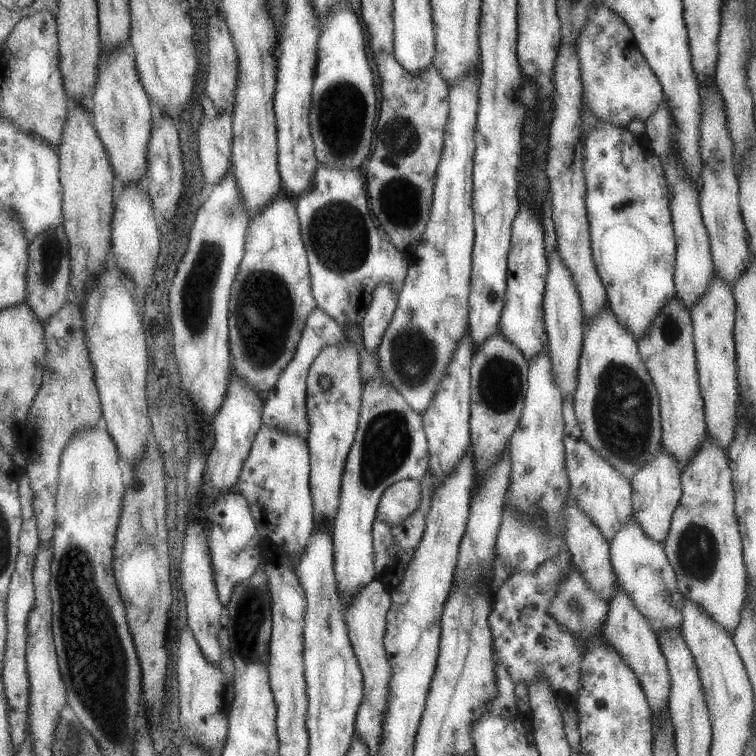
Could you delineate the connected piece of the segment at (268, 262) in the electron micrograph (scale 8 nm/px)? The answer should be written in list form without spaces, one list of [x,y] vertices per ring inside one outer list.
[[[281,188],[273,197],[273,200],[269,201],[259,213],[256,213],[254,217],[247,223],[246,231],[244,234],[243,256],[238,264],[237,272],[235,273],[234,281],[230,288],[230,295],[228,300],[228,341],[230,350],[230,360],[234,368],[234,372],[242,377],[249,387],[252,387],[257,393],[265,394],[275,381],[279,378],[279,373],[283,370],[283,367],[288,363],[288,360],[295,352],[297,341],[300,337],[301,329],[303,328],[307,315],[316,308],[316,302],[310,291],[310,278],[308,273],[308,262],[306,259],[305,247],[302,243],[300,235],[299,221],[296,215],[296,206],[293,202],[293,197],[289,197]]]

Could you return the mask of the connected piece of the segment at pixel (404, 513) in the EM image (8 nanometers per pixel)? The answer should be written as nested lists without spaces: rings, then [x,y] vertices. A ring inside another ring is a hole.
[[[401,479],[386,486],[376,508],[376,517],[388,525],[397,525],[418,507],[420,492],[420,482],[415,479]]]

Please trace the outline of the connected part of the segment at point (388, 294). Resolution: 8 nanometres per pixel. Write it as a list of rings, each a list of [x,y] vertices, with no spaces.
[[[379,285],[372,290],[371,296],[371,302],[361,323],[361,334],[365,350],[369,354],[375,354],[393,316],[398,294],[389,285]]]

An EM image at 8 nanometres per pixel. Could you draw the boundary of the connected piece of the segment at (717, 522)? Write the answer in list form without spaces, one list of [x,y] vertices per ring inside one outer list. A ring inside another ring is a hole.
[[[706,434],[706,438],[681,471],[679,478],[678,503],[673,509],[670,527],[662,542],[666,559],[673,569],[677,588],[684,598],[698,605],[719,628],[732,634],[740,619],[747,581],[741,535],[734,511],[734,492],[728,458],[718,444]]]

